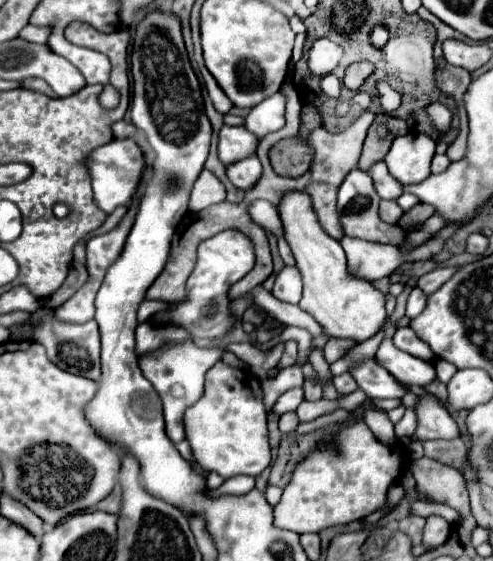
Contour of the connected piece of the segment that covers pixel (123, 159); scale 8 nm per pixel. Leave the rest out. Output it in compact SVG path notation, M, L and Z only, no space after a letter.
M113 139L113 143L97 147L89 157L89 171L91 171L93 193L95 193L93 195L95 205L105 215L109 215L117 205L129 205L133 193L139 187L139 179L141 179L143 169L145 169L143 153L133 139Z

